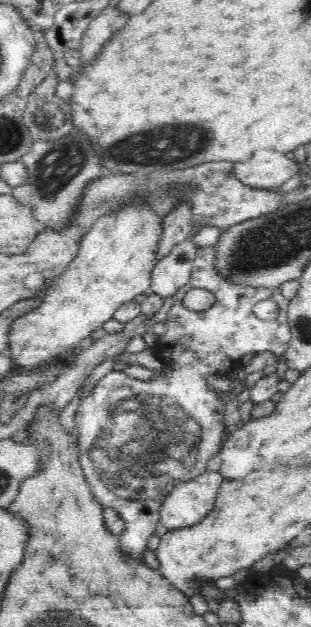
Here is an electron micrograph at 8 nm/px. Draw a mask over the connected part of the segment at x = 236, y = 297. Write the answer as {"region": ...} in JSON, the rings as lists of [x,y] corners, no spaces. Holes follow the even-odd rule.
{"region":[[[214,244],[214,246],[206,246],[206,248],[200,249],[198,254],[196,254],[196,258],[194,258],[194,267],[189,281],[180,286],[176,294],[174,294],[174,303],[166,316],[166,320],[163,322],[166,327],[166,332],[160,336],[158,344],[156,344],[158,348],[156,348],[155,356],[162,360],[162,364],[164,364],[164,374],[158,376],[158,378],[152,377],[148,380],[133,379],[128,382],[128,380],[114,380],[115,371],[111,370],[109,374],[104,375],[98,380],[96,388],[92,390],[92,394],[90,394],[88,398],[84,398],[84,401],[82,401],[77,408],[77,412],[74,416],[78,431],[78,436],[76,438],[77,451],[79,462],[82,467],[82,474],[84,474],[86,478],[86,485],[90,487],[90,493],[94,494],[94,499],[96,499],[103,508],[108,507],[111,510],[116,510],[118,515],[125,520],[124,532],[119,537],[120,552],[122,552],[124,556],[130,556],[130,560],[136,562],[136,564],[146,562],[146,552],[149,550],[147,548],[148,542],[150,542],[150,538],[154,536],[156,531],[155,528],[158,528],[158,524],[160,524],[162,504],[166,501],[166,498],[169,498],[169,494],[179,485],[184,485],[196,479],[198,476],[205,474],[207,472],[208,460],[214,455],[219,454],[220,450],[223,448],[225,440],[229,436],[228,433],[226,434],[228,426],[226,426],[226,422],[224,422],[224,420],[226,420],[226,402],[222,402],[220,399],[221,393],[215,390],[210,391],[208,376],[210,376],[210,374],[216,374],[216,372],[224,372],[224,374],[226,374],[226,372],[232,372],[236,367],[243,367],[240,360],[242,360],[246,354],[258,354],[259,352],[270,351],[282,356],[286,352],[291,339],[291,328],[289,325],[289,318],[287,317],[289,301],[284,298],[282,287],[254,287],[254,285],[248,285],[248,283],[236,283],[236,281],[228,279],[228,276],[224,277],[221,272],[219,272],[216,263],[218,262],[218,254],[220,254],[220,251],[218,251],[218,244]],[[192,287],[204,287],[205,289],[210,289],[215,296],[214,306],[210,306],[210,308],[202,311],[195,311],[186,308],[183,303],[183,298]],[[266,298],[274,300],[279,306],[279,314],[274,320],[261,320],[256,314],[254,314],[254,306],[256,306],[258,302],[266,300]]]}

